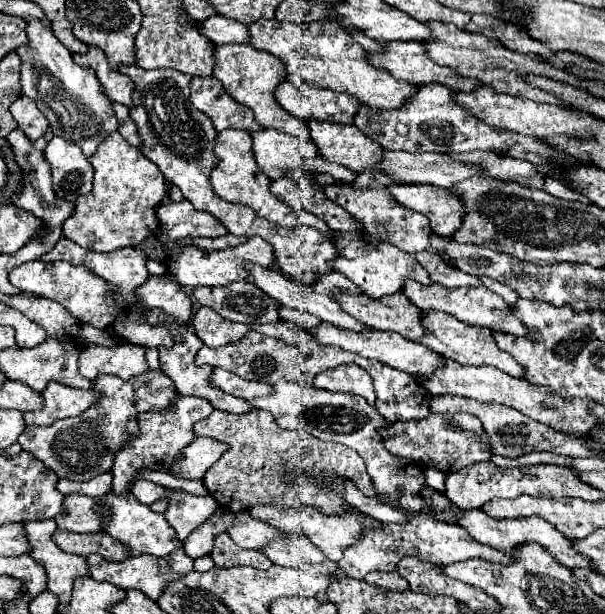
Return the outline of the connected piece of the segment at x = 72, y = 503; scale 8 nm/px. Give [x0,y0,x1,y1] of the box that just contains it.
[55,494,101,532]

